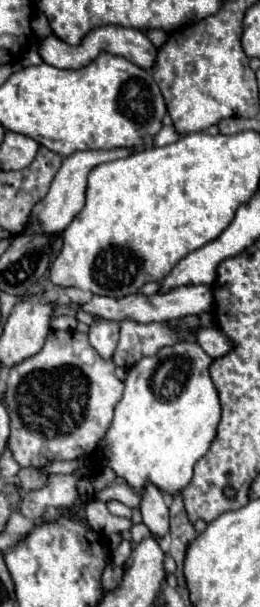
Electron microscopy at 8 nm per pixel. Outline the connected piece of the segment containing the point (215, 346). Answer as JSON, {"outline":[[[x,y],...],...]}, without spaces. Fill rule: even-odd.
{"outline":[[[200,328],[194,332],[194,336],[202,350],[212,358],[220,358],[232,348],[232,342],[218,328]]]}

